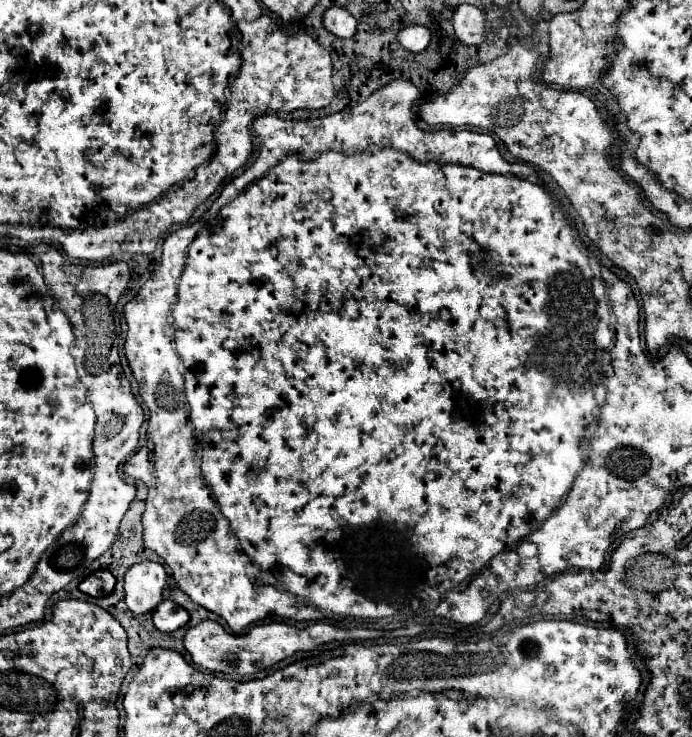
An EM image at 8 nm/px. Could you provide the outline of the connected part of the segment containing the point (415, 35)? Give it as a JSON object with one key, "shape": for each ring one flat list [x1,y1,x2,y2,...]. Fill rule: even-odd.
{"shape":[[408,25,398,33,398,41,410,53,420,53,420,51,424,51,428,47,430,31,426,27,422,27,422,25]]}

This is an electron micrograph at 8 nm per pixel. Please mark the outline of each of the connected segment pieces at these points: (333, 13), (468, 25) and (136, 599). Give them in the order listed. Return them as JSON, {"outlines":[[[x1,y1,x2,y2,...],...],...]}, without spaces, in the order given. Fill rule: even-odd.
{"outlines":[[[332,7,324,13,324,27,336,37,350,39,356,33,356,19,342,7]],[[460,5,452,15,456,39,464,45,478,45,484,41,484,13,474,5]],[[142,561,132,565,124,575,126,605,132,613,150,613,162,601,166,571,160,563]]]}

